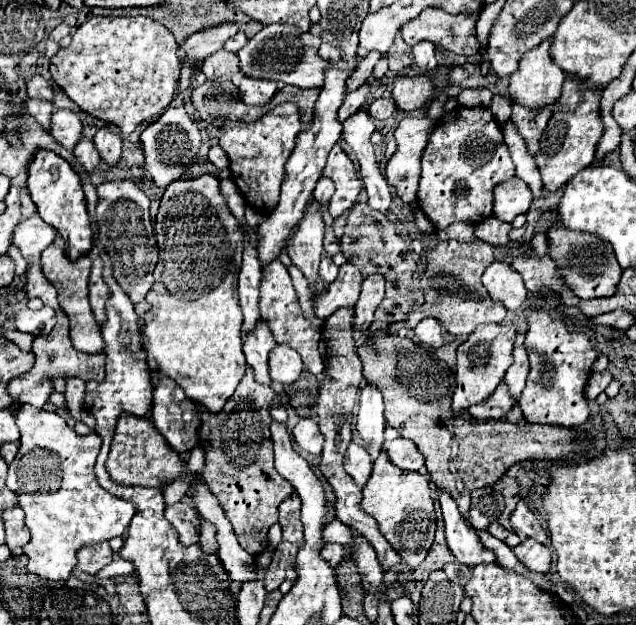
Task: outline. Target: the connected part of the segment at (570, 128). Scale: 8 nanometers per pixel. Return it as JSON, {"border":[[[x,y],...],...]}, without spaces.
{"border":[[[567,74],[563,92],[555,104],[555,114],[551,116],[547,130],[541,136],[541,150],[535,154],[535,162],[547,190],[559,190],[579,170],[593,164],[595,146],[603,136],[603,122],[599,122],[599,102],[601,90],[579,90],[579,82]]]}

